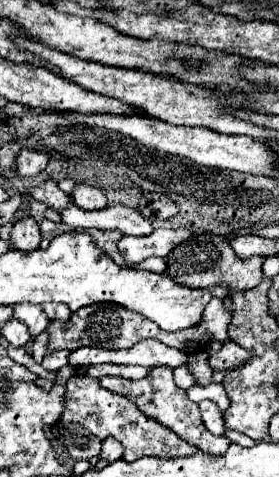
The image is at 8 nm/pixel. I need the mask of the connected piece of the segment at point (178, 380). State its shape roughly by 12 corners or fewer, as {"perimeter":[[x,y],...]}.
{"perimeter":[[186,367],[174,369],[174,383],[182,389],[196,385]]}

